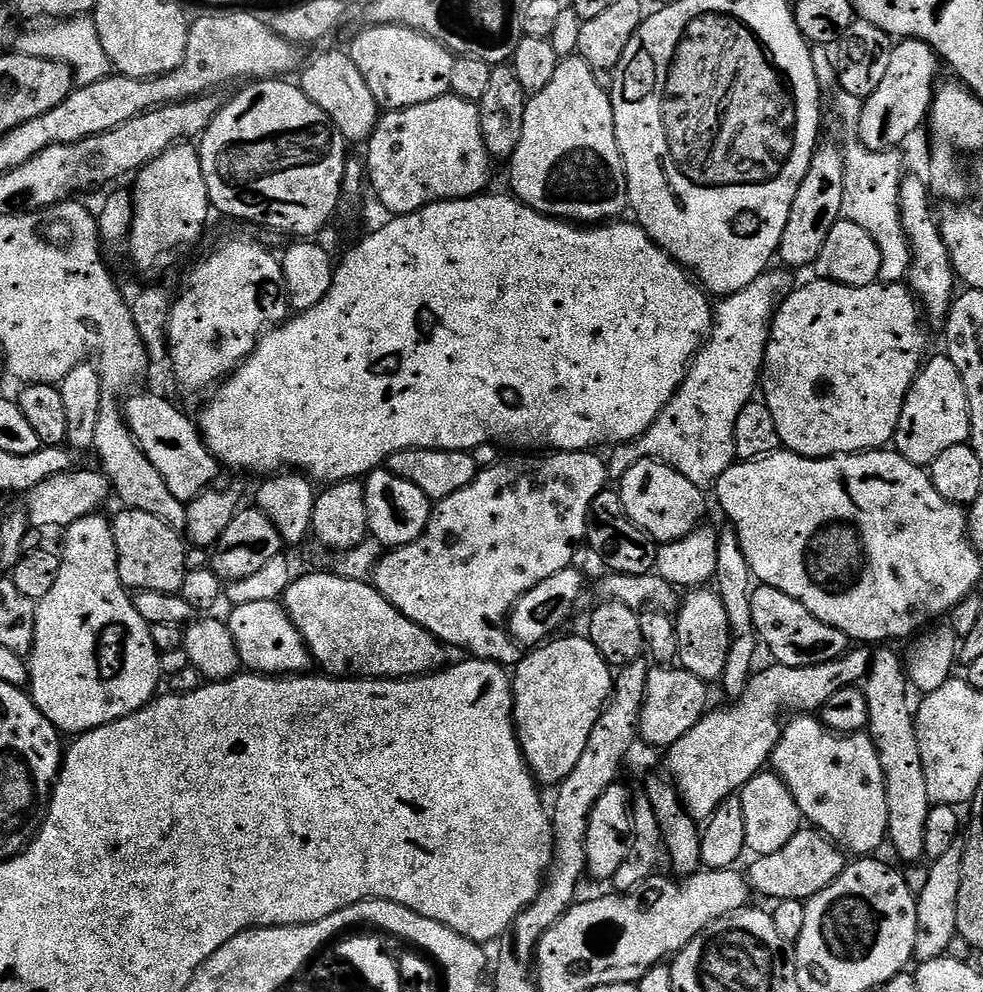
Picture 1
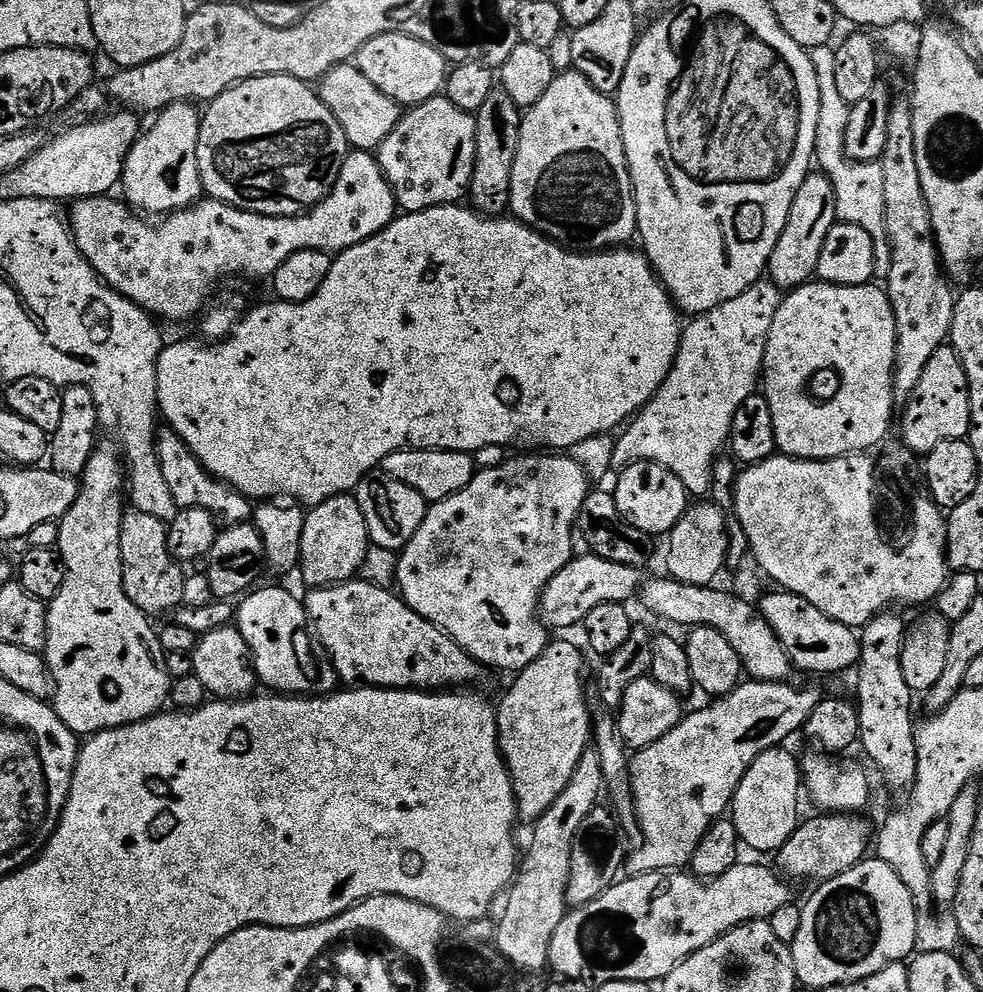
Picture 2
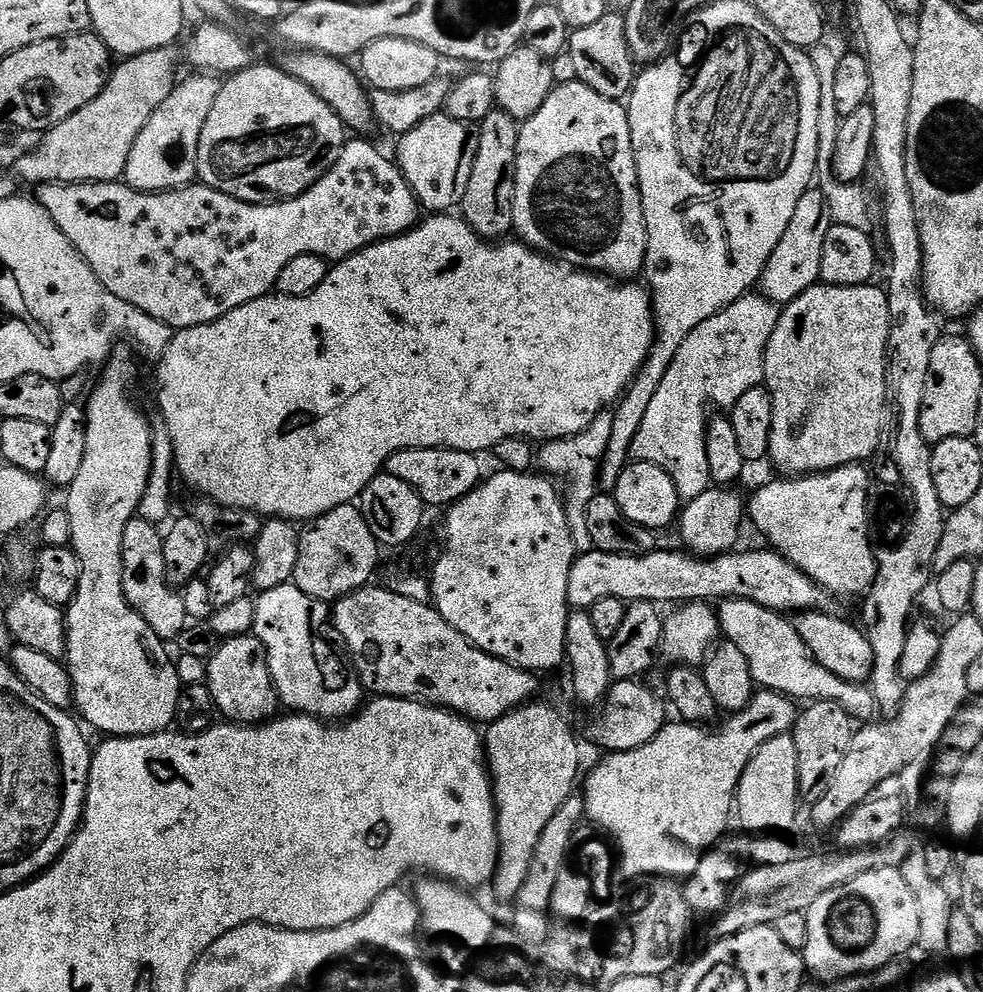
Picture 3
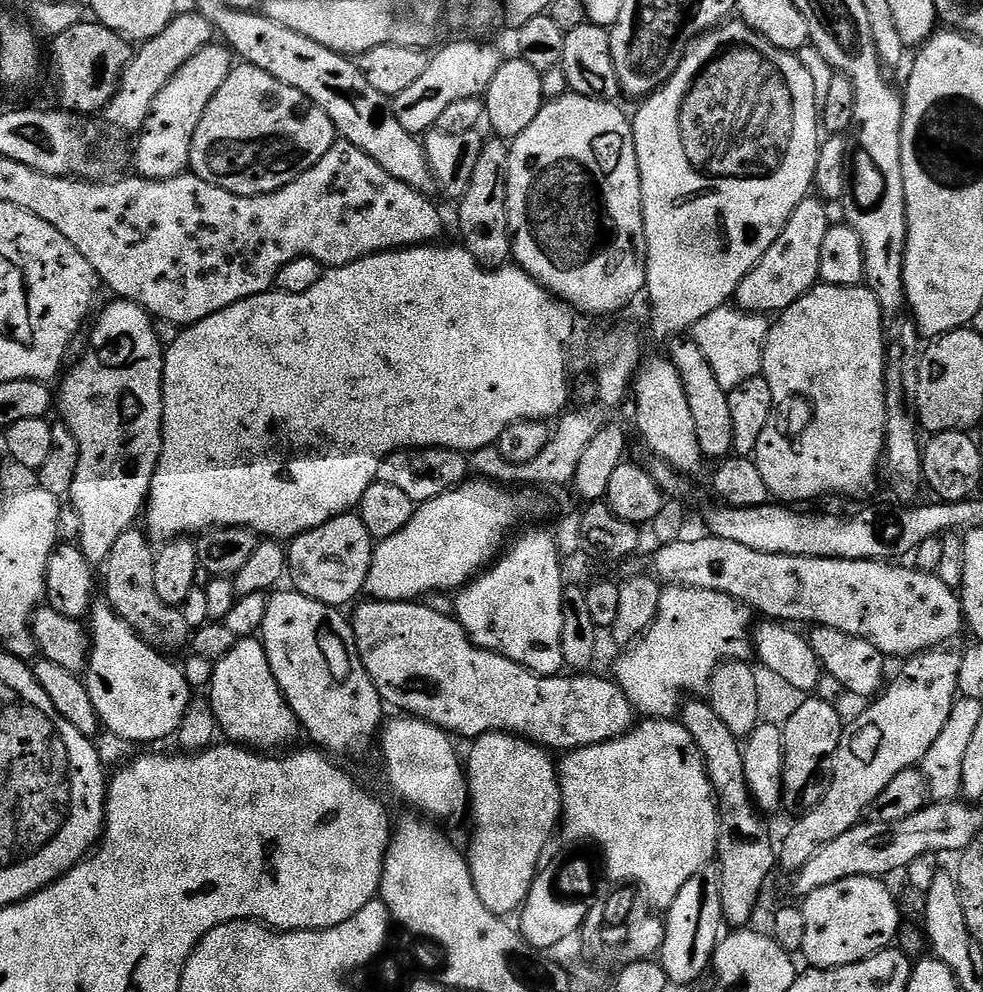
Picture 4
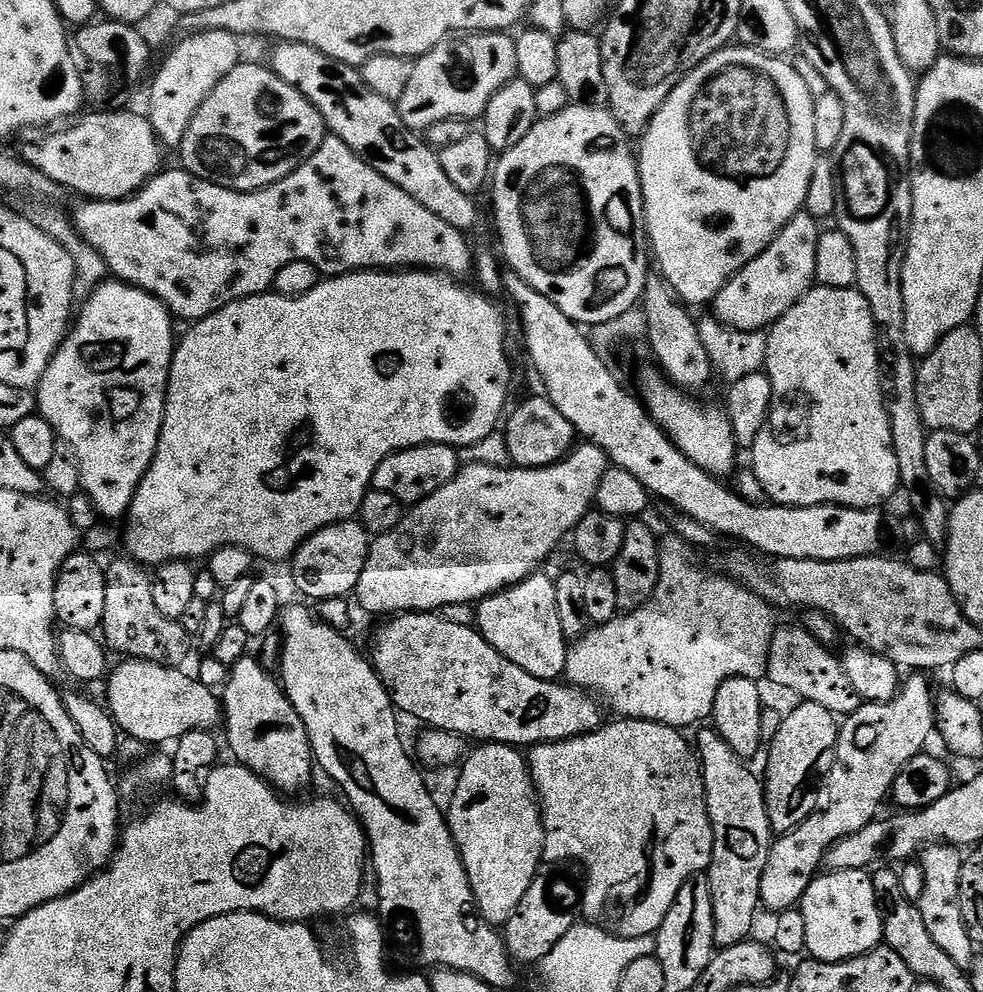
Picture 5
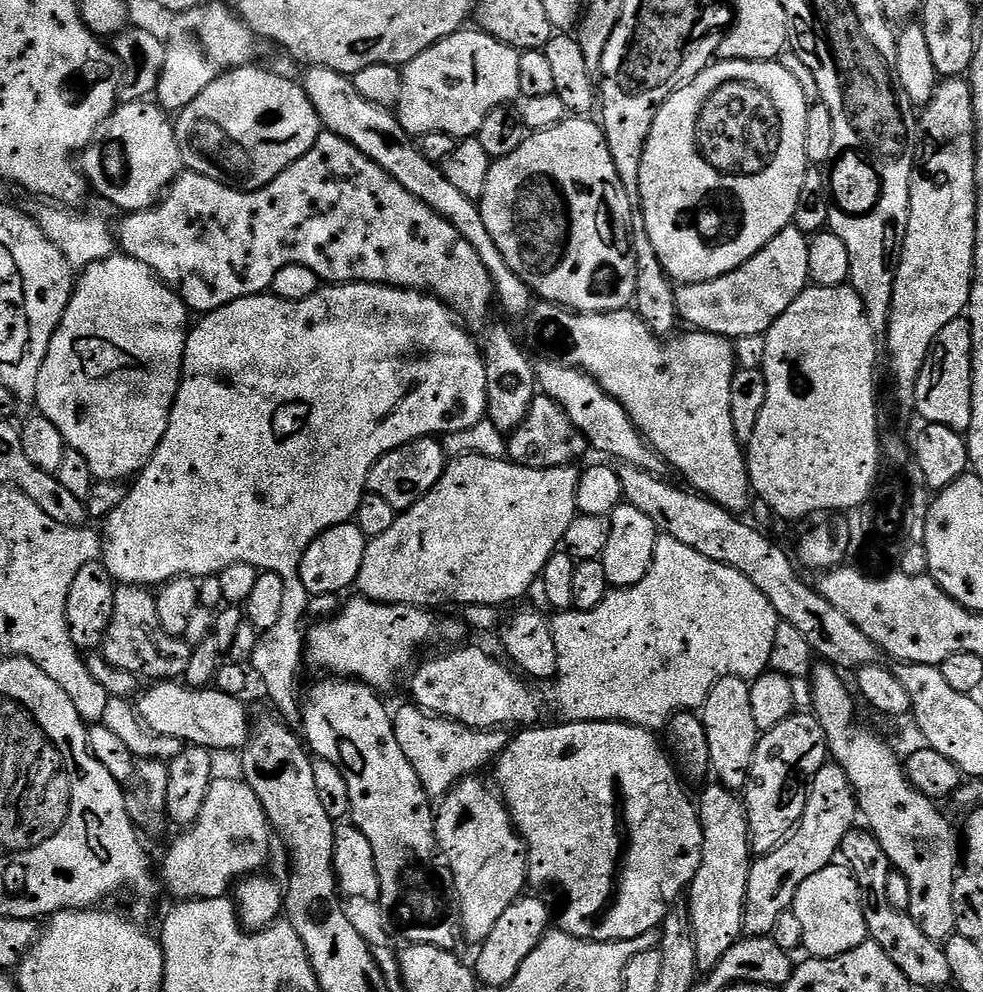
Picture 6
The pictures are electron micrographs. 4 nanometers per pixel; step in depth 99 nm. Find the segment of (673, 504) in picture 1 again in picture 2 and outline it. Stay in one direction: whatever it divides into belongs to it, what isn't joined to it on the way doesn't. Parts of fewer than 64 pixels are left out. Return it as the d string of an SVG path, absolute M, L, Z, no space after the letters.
M645 460L631 464L617 476L620 477L616 480L614 495L618 514L622 514L622 518L626 522L630 522L630 526L642 530L653 538L659 538L659 536L664 538L672 533L690 505L686 486L682 486L682 482L678 482L678 478L674 478L674 474L670 474L670 470Z

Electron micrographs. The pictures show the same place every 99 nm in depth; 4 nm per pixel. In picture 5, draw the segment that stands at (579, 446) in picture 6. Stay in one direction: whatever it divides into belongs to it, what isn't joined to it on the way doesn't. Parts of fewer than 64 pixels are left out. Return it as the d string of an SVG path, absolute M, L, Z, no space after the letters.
M539 395L522 401L516 409L513 407L507 413L502 428L507 459L518 468L549 468L551 464L559 464L572 455L578 444L576 428L562 415L562 410L558 410L558 406L554 406L547 395Z

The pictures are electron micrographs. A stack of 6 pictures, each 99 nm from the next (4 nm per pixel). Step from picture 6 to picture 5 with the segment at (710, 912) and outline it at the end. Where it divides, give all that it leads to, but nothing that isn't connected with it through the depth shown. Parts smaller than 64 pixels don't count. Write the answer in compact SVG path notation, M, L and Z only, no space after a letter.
M704 726L697 732L700 733L694 739L694 748L698 753L700 775L704 777L704 801L714 834L712 861L706 869L714 908L713 941L717 949L722 949L740 944L753 935L756 908L761 907L762 870L766 870L774 833L764 802L761 777L757 773L755 776L744 765L747 763L729 750L715 727Z

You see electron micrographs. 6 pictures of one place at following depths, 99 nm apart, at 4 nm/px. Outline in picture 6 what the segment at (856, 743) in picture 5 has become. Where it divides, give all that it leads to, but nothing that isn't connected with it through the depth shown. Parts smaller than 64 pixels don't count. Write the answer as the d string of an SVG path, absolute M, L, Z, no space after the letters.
M829 762L812 779L800 825L781 848L752 861L744 907L744 931L748 936L767 936L774 930L782 914L796 901L802 882L837 859L846 834L853 831L855 820L858 820L858 805L852 784L839 764Z

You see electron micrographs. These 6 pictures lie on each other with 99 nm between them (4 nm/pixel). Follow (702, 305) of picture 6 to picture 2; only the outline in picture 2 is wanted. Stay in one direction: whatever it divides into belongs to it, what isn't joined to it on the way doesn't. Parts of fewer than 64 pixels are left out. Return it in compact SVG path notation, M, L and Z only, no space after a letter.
M813 170L808 173L806 182L802 182L798 194L794 194L794 206L790 206L790 218L786 218L782 238L778 238L774 254L770 254L767 279L782 290L800 288L809 283L816 276L818 258L822 254L822 245L826 243L826 234L830 234L830 230L837 223L834 186L823 172Z

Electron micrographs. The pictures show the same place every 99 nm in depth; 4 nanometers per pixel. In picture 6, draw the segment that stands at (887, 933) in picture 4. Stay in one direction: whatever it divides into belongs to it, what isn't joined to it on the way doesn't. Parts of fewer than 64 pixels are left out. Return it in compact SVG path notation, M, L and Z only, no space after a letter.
M843 862L828 864L818 874L806 878L790 909L802 926L803 951L808 951L807 955L812 958L831 960L865 943L869 939L865 907L858 878Z

